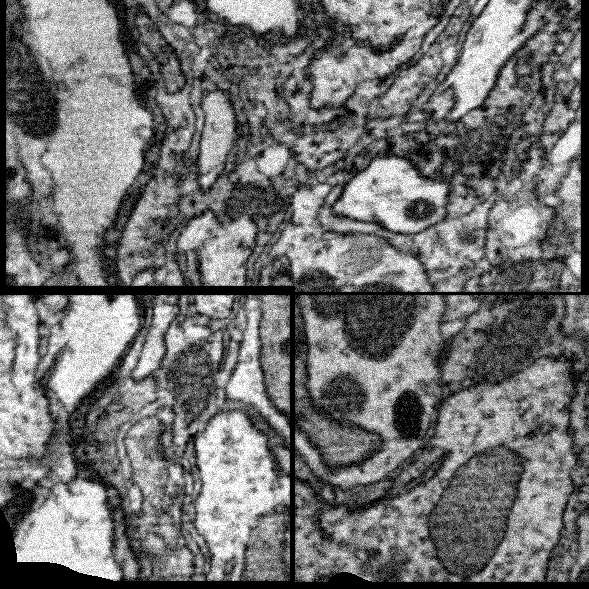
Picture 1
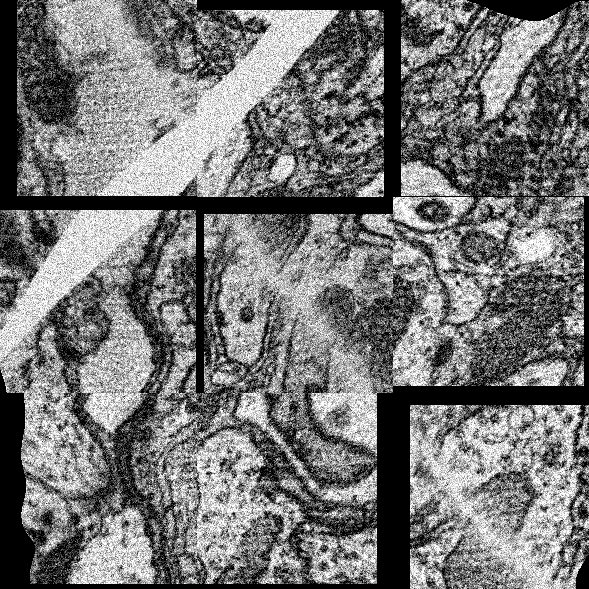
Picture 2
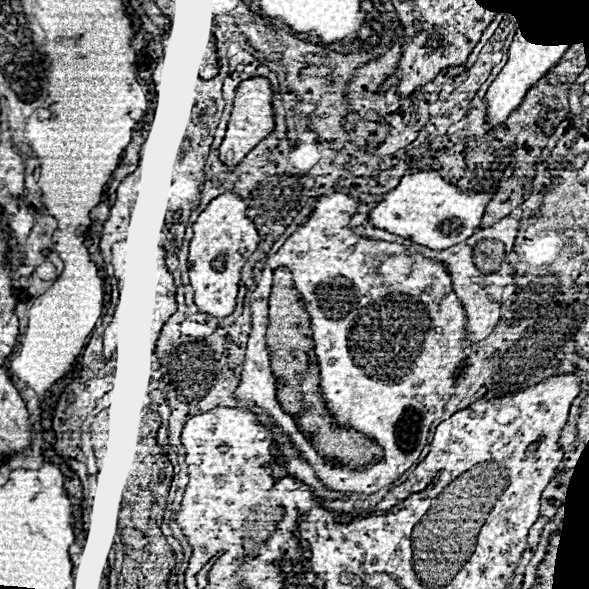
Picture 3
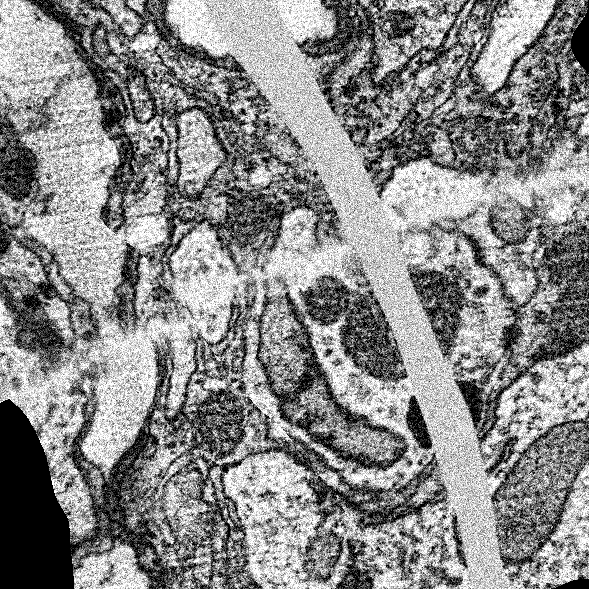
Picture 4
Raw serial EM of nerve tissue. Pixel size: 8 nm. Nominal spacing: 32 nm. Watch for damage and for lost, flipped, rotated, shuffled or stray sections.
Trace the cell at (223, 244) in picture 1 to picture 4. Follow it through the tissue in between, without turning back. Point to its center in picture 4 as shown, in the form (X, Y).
(201, 269)

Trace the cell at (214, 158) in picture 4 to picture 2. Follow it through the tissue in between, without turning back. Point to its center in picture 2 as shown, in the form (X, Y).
(233, 140)

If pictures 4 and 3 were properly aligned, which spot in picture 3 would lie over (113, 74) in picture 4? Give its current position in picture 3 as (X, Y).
(150, 21)

